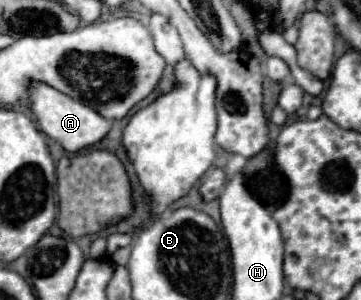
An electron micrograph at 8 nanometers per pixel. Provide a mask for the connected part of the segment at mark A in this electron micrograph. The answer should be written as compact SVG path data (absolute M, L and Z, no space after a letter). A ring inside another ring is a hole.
M29 82L29 102L31 102L31 112L35 114L39 128L49 138L57 140L71 154L91 144L97 144L111 130L111 122L105 120L101 114L97 114L93 108L69 98L67 94L61 94L59 90L53 90L51 86L45 86L43 82Z

